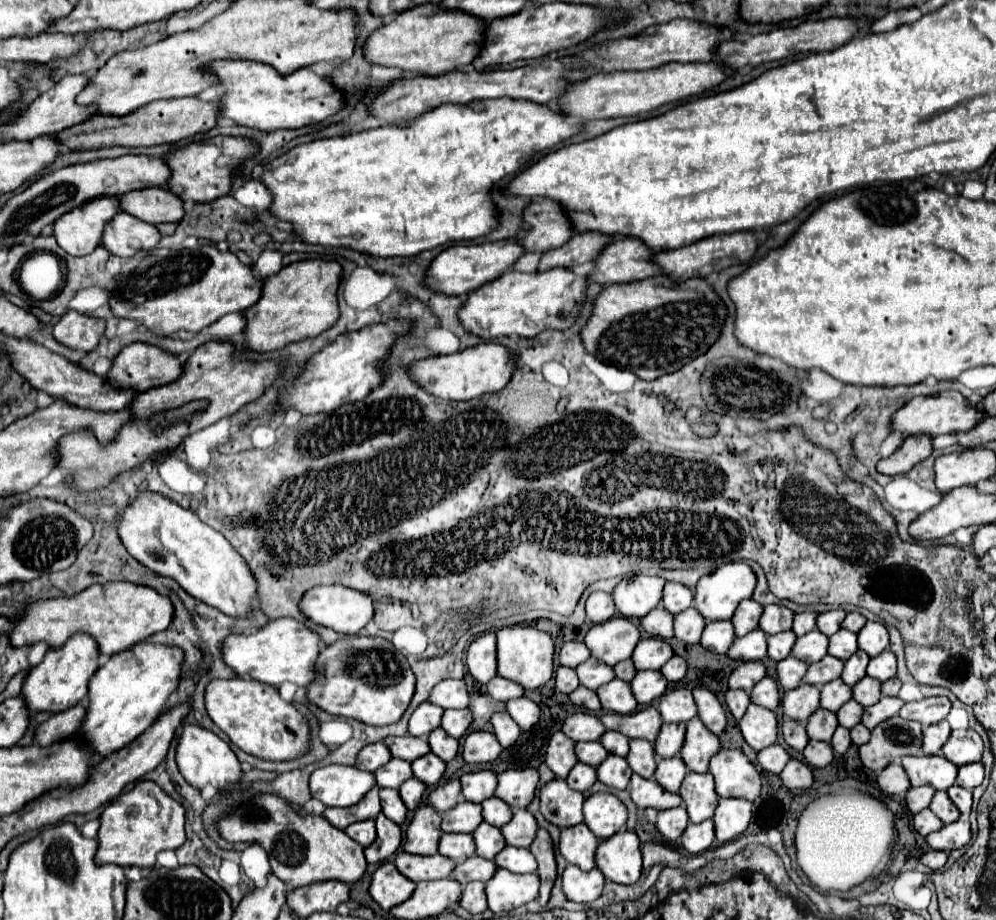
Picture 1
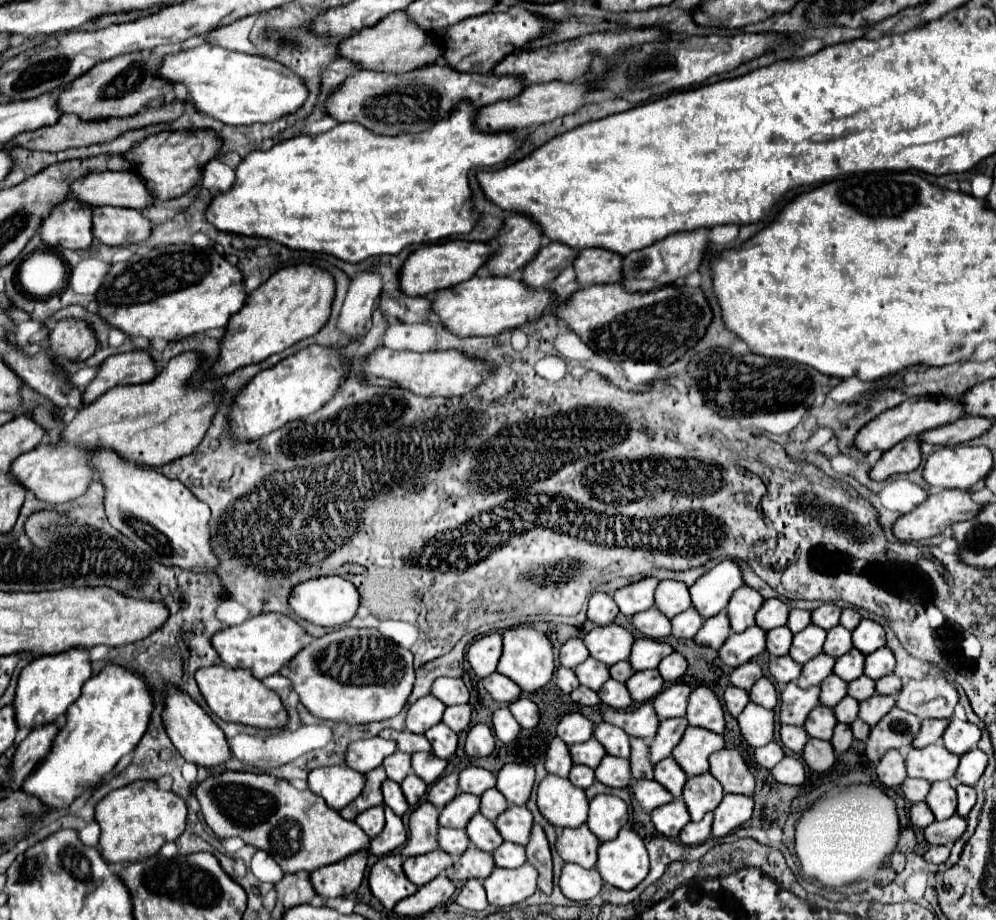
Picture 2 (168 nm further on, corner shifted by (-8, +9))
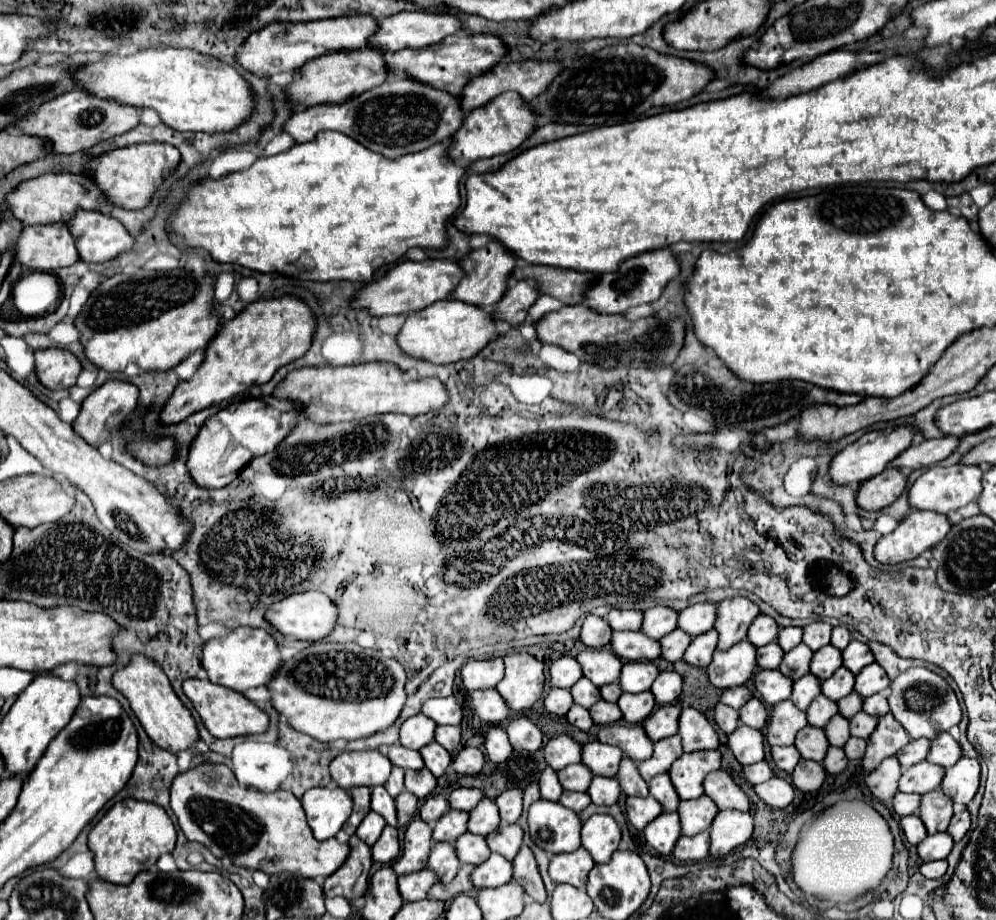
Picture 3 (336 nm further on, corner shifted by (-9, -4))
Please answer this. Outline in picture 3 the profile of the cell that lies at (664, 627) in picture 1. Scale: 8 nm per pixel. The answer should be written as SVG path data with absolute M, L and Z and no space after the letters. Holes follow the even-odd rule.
M641 631L613 633L611 649L623 661L653 661L661 655L659 641L649 639Z

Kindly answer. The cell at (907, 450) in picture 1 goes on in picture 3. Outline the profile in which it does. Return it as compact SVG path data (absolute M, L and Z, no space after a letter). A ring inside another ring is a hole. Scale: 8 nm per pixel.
M887 467L879 475L863 481L857 489L857 505L865 511L879 511L891 505L905 489L907 477L895 469Z

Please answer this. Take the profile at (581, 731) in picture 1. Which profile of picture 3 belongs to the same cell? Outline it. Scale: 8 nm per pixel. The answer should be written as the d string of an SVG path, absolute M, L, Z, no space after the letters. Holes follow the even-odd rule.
M559 735L545 745L543 755L551 769L561 771L563 767L581 761L581 745L573 741L569 735Z

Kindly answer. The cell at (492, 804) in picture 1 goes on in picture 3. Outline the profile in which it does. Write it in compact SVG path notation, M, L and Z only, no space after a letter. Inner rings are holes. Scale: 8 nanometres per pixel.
M483 797L483 801L479 801L479 805L475 805L475 809L469 811L467 831L485 837L493 833L497 827L499 827L499 809L491 799Z

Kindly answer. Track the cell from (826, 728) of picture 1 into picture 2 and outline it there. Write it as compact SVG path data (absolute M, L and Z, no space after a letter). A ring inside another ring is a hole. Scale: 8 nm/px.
M816 706L808 720L804 722L804 728L808 732L808 736L812 738L820 738L820 740L830 740L832 738L832 730L834 726L838 724L836 716L834 716L834 710L832 708L826 708L826 706Z

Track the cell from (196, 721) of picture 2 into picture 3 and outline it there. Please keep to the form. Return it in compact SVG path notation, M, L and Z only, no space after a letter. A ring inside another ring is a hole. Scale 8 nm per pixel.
M141 653L133 655L125 667L115 671L115 675L111 677L111 683L121 695L125 695L125 699L129 701L129 707L141 721L141 727L147 731L151 741L157 743L159 747L171 753L179 753L193 747L199 741L195 719L191 717L189 709L181 703L181 699L171 689L171 683L167 675L163 673L163 669L159 669L159 665L155 665L155 661L151 661L149 657L143 657Z

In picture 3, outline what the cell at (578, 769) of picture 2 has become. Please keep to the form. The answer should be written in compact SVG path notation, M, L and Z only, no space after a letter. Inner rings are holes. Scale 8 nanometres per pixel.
M563 791L559 803L565 805L567 809L575 811L575 813L581 813L581 811L591 803L591 799L587 797L587 793L571 793L571 791Z

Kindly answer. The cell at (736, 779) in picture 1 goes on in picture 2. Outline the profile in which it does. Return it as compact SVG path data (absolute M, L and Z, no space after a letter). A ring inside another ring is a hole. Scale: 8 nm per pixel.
M724 748L710 756L710 772L722 784L724 792L732 794L754 794L754 776L744 762L742 754L734 748Z

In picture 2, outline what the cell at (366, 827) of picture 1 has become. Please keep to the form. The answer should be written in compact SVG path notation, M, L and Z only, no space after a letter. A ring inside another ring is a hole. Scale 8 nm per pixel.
M374 806L368 808L366 812L362 812L356 820L354 820L370 838L376 838L382 828L384 828L384 806Z

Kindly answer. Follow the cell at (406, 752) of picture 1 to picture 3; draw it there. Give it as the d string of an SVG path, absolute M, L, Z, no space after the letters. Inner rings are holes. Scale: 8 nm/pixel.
M391 745L385 749L385 755L387 759L401 767L401 769L423 769L423 759L417 751L411 751L411 749L405 749L403 745Z

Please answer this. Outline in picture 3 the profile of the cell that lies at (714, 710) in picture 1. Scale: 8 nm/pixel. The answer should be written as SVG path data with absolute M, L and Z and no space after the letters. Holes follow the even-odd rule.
M683 709L681 711L677 733L681 735L685 753L719 747L719 739L717 739L717 733L715 733L713 725L697 709Z

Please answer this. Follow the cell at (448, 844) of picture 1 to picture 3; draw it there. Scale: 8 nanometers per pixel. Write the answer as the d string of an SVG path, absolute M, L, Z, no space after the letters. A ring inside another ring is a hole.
M451 843L433 845L429 859L427 859L427 869L431 869L441 879L441 883L451 883L451 879L459 871L459 867L461 867L461 863L459 863Z

